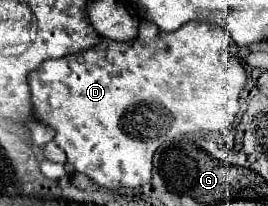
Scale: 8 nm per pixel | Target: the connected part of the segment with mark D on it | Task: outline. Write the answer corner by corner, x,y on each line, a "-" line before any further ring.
141,20
139,24
139,38
133,44
121,44
121,42
111,42
109,38
103,38
103,42
97,48
79,52
79,54
71,54
71,56
63,56
59,60
47,60
43,62
37,70
33,70
29,74
29,86
31,86
31,100
33,100
33,116
35,120
47,122
49,126
55,126
57,134
55,134
55,144
67,154
67,162
81,174
89,176
97,186
103,188
137,188
143,186
151,180
151,160
155,150
169,138
175,138
179,134
191,134
191,132
217,132
217,130
225,130
235,122
235,114
239,110
239,94
245,86
247,80
247,72
243,62
239,60
239,46
235,44
235,40
231,38
231,34
227,34
227,30
223,30
223,26
211,24
211,22
187,22
183,24
179,30
175,32
167,32
163,34
161,30
157,30
157,26
153,22

